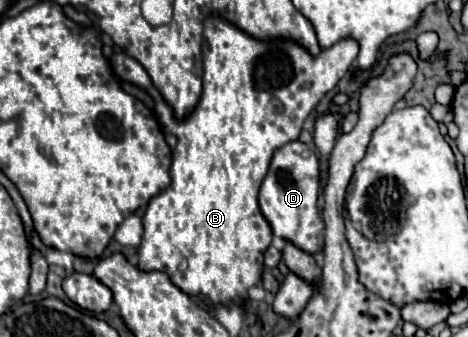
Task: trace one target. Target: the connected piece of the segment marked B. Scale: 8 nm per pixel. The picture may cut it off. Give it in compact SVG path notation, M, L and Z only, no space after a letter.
M208 16L206 22L204 22L204 42L202 42L202 52L204 52L204 90L202 90L202 98L198 102L198 106L194 108L194 112L178 122L174 116L172 116L172 110L170 106L162 100L160 92L154 88L154 84L150 82L148 74L144 72L144 68L138 64L138 62L132 62L128 64L126 56L120 54L120 56L112 56L112 66L114 66L114 72L122 78L122 80L130 80L132 84L136 86L142 86L144 90L150 92L150 96L156 100L156 116L158 116L158 122L162 128L170 130L172 134L178 136L178 144L174 148L174 158L172 158L172 168L170 168L170 176L172 176L172 184L158 196L154 196L146 208L146 214L144 214L144 236L142 236L142 242L138 246L138 270L142 272L150 272L150 270L160 270L164 274L168 274L168 278L180 288L184 290L186 294L190 296L204 296L204 302L208 306L244 306L244 302L248 300L248 288L252 286L258 286L260 280L262 280L262 274L264 274L264 252L268 250L270 242L272 242L272 230L270 230L270 224L266 222L266 218L262 216L260 208L258 208L258 190L260 190L260 184L268 172L268 164L272 160L272 154L276 148L292 142L292 140L298 140L298 134L302 130L302 124L304 120L308 118L308 114L318 106L318 102L324 98L326 92L330 92L340 78L346 76L346 72L350 70L350 66L354 64L358 52L360 52L360 46L356 44L356 40L352 38L344 38L340 40L334 48L326 48L320 52L318 58L312 58L302 46L290 42L290 40L270 40L270 42L262 42L262 40L256 40L252 36L248 36L246 32L242 32L240 28L236 28L234 24L230 22L224 22L224 18L220 16Z

